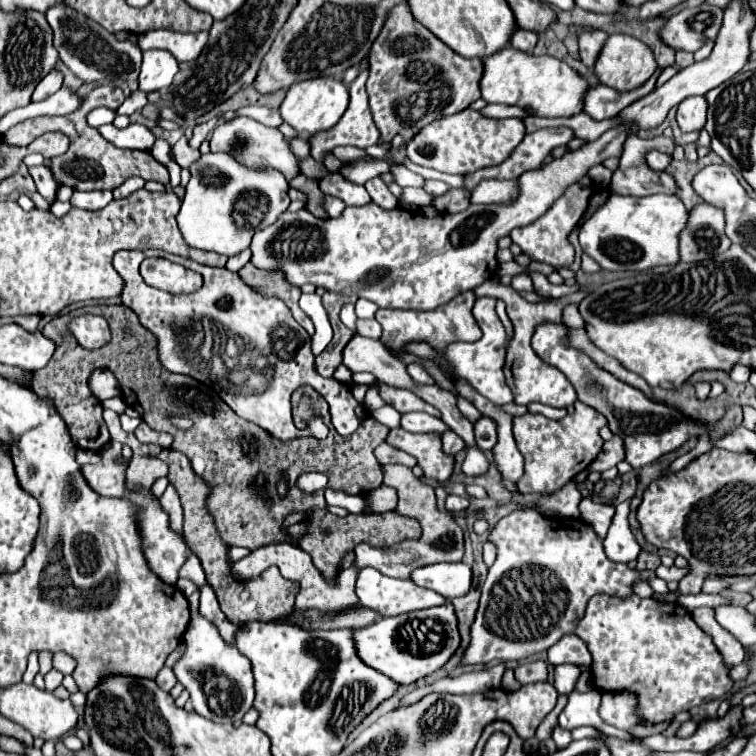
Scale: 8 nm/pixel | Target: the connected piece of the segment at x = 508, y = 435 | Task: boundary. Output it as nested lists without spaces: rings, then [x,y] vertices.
[[[457,381],[455,383],[457,391],[467,397],[483,415],[491,417],[497,421],[497,431],[499,431],[499,441],[497,445],[493,447],[493,465],[495,469],[499,471],[499,477],[503,481],[513,481],[517,483],[523,475],[523,455],[519,453],[517,445],[515,445],[515,439],[513,439],[513,433],[511,433],[511,415],[503,413],[497,405],[485,401],[485,397],[481,397],[479,393],[475,393],[473,389],[469,389],[467,383],[463,381]]]

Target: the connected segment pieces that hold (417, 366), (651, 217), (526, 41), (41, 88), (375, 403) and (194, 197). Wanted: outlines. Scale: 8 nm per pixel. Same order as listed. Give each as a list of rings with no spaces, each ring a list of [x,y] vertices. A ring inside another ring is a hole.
[[[409,363],[407,373],[411,375],[411,379],[415,383],[421,383],[421,385],[433,385],[435,383],[435,379],[431,377],[431,373],[427,371],[427,367],[423,363]]]
[[[611,195],[591,219],[579,227],[583,251],[607,271],[645,271],[679,261],[677,239],[687,223],[687,209],[677,195],[625,197]]]
[[[517,29],[515,35],[511,37],[509,45],[513,49],[519,49],[519,51],[527,51],[527,53],[533,53],[533,47],[537,43],[537,35],[533,31],[523,31],[523,29]]]
[[[51,69],[49,75],[35,87],[33,101],[41,101],[41,99],[53,95],[61,85],[63,85],[63,73],[59,69]]]
[[[369,389],[367,395],[365,395],[365,407],[367,407],[367,411],[375,411],[377,407],[383,407],[383,405],[385,405],[385,401],[379,397],[379,393],[375,389]]]
[[[207,153],[201,155],[199,161],[191,163],[191,181],[185,189],[185,197],[181,203],[181,211],[177,215],[177,223],[181,235],[187,245],[203,251],[215,251],[221,255],[235,255],[249,247],[251,237],[257,229],[269,227],[277,221],[277,217],[287,211],[289,197],[287,179],[273,169],[247,169],[239,165],[227,153]],[[211,179],[219,179],[211,183]],[[245,203],[243,207],[239,207]],[[259,213],[259,225],[249,223],[245,215]]]

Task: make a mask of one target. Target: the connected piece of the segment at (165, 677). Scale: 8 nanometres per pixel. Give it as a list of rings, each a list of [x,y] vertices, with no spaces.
[[[163,667],[163,669],[159,671],[159,675],[155,677],[155,681],[157,681],[157,685],[161,685],[161,689],[171,691],[171,687],[173,687],[175,681],[177,681],[177,677],[173,677],[173,669],[171,669],[171,667]]]

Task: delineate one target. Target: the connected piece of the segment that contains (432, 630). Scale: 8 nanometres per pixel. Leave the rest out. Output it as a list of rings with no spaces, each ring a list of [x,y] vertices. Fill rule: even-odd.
[[[445,603],[441,607],[421,609],[417,613],[379,619],[373,625],[357,629],[353,639],[355,639],[357,655],[367,665],[385,673],[387,677],[391,677],[401,685],[411,685],[441,669],[455,655],[461,643],[457,615],[451,603]]]

